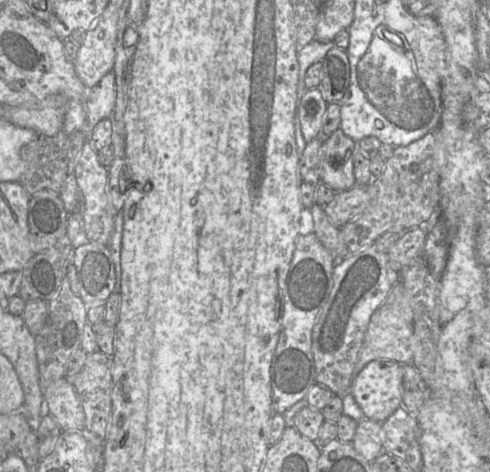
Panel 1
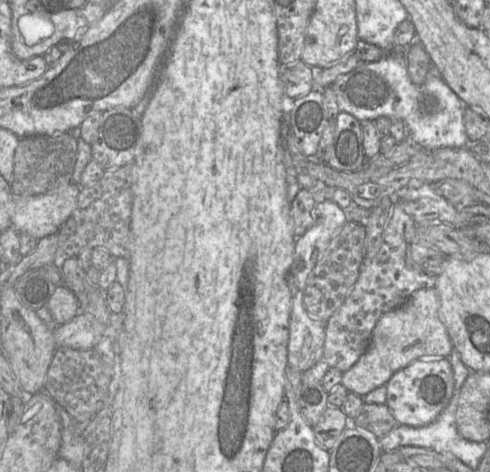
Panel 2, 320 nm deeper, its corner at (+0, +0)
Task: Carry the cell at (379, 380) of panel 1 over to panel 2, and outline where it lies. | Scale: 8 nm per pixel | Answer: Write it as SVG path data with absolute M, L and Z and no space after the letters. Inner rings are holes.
M447 358L437 361L415 360L395 372L386 383L386 405L398 424L425 426L433 422L448 405L454 390L454 375Z

